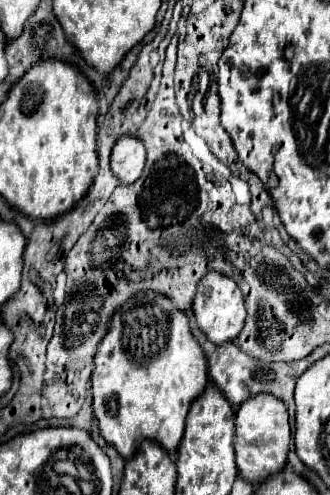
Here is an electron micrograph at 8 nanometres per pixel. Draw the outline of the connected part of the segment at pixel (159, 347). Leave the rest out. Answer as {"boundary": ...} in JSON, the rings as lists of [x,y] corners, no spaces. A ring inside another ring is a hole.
{"boundary":[[[141,292],[129,298],[111,318],[109,332],[101,340],[95,354],[95,370],[91,374],[93,384],[93,410],[99,420],[103,438],[119,452],[121,458],[129,460],[135,454],[137,442],[143,438],[157,440],[167,452],[177,450],[183,436],[185,416],[191,400],[203,392],[209,382],[207,360],[203,348],[197,344],[189,330],[187,316],[173,306],[173,302],[157,292]]]}

